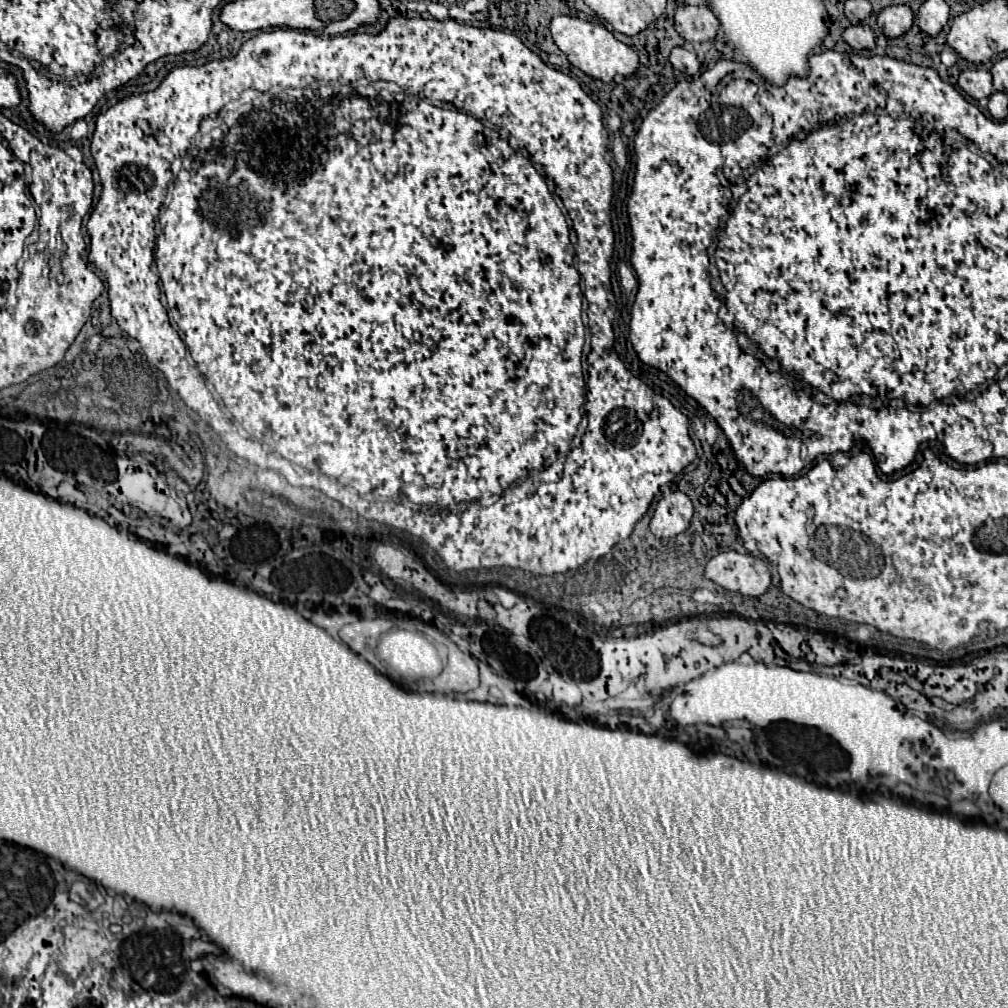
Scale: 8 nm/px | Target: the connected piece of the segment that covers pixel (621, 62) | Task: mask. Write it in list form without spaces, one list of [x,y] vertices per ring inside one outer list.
[[[559,15],[559,17],[551,19],[549,29],[551,29],[555,45],[567,55],[569,63],[593,79],[611,81],[615,75],[627,77],[627,75],[633,75],[637,71],[637,65],[639,65],[637,53],[629,45],[615,39],[615,35],[611,31],[607,31],[603,25],[589,23],[589,21],[583,21],[579,17]]]

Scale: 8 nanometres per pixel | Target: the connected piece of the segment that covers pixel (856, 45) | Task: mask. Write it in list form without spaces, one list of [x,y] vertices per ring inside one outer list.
[[[849,25],[843,31],[843,39],[853,49],[873,49],[875,47],[875,35],[869,25]]]

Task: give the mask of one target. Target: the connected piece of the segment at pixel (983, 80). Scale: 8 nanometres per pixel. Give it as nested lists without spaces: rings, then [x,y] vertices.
[[[977,67],[965,69],[965,71],[961,71],[957,83],[973,99],[989,97],[995,91],[993,81],[991,81],[991,73],[987,69],[977,69]]]

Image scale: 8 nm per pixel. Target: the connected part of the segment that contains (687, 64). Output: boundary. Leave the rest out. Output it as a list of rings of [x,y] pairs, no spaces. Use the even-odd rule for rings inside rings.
[[[675,47],[671,51],[671,57],[669,57],[671,65],[675,69],[679,69],[681,73],[685,75],[697,75],[699,73],[699,61],[697,61],[697,55],[695,51],[687,49],[687,47]]]

